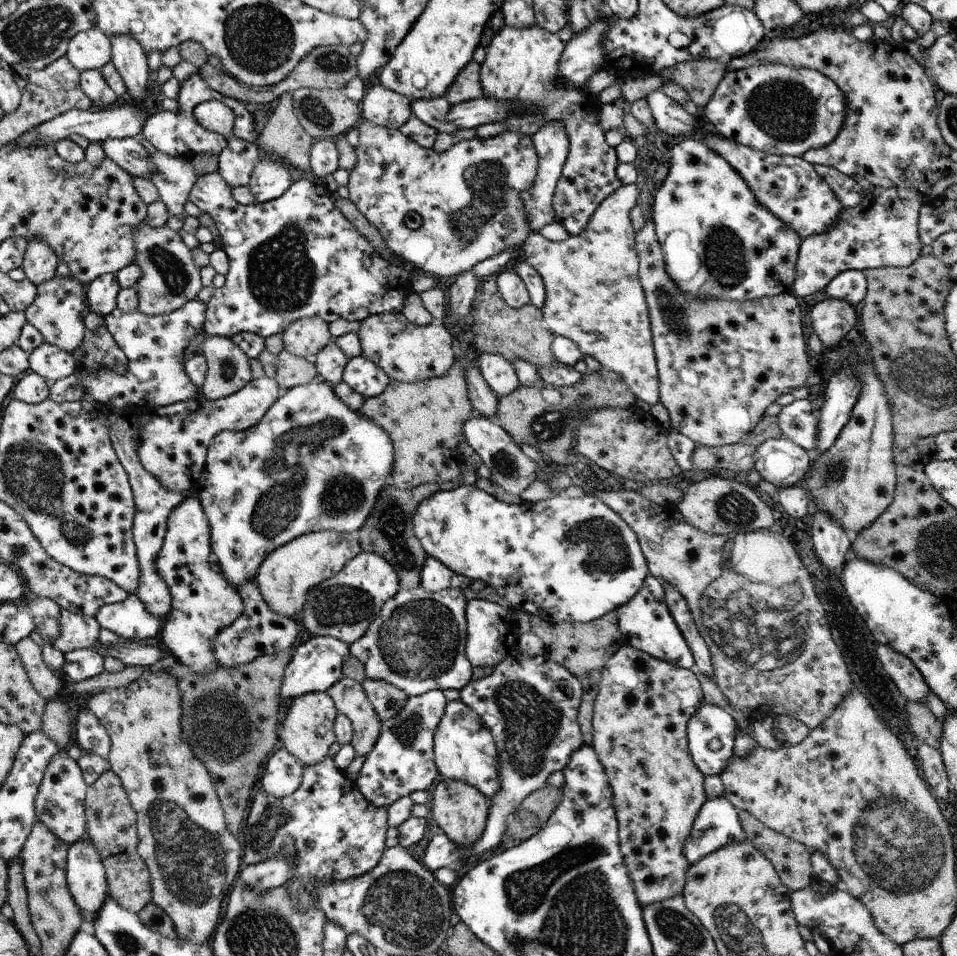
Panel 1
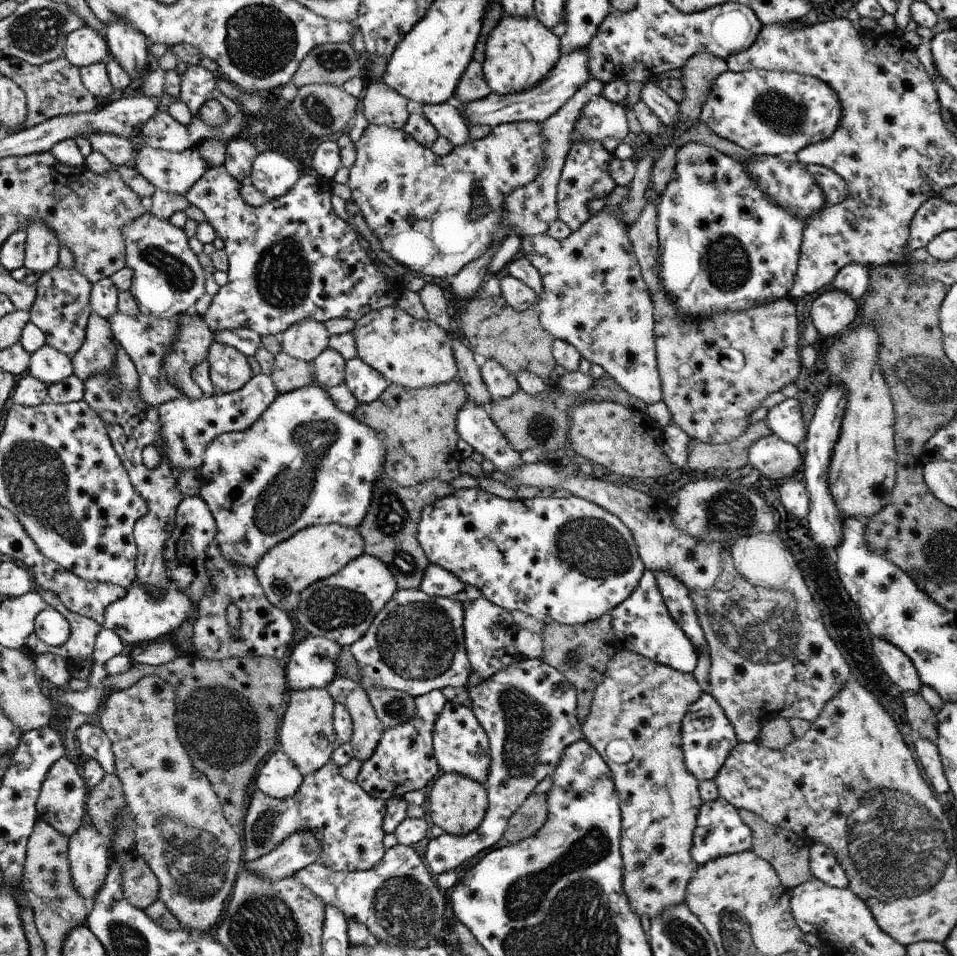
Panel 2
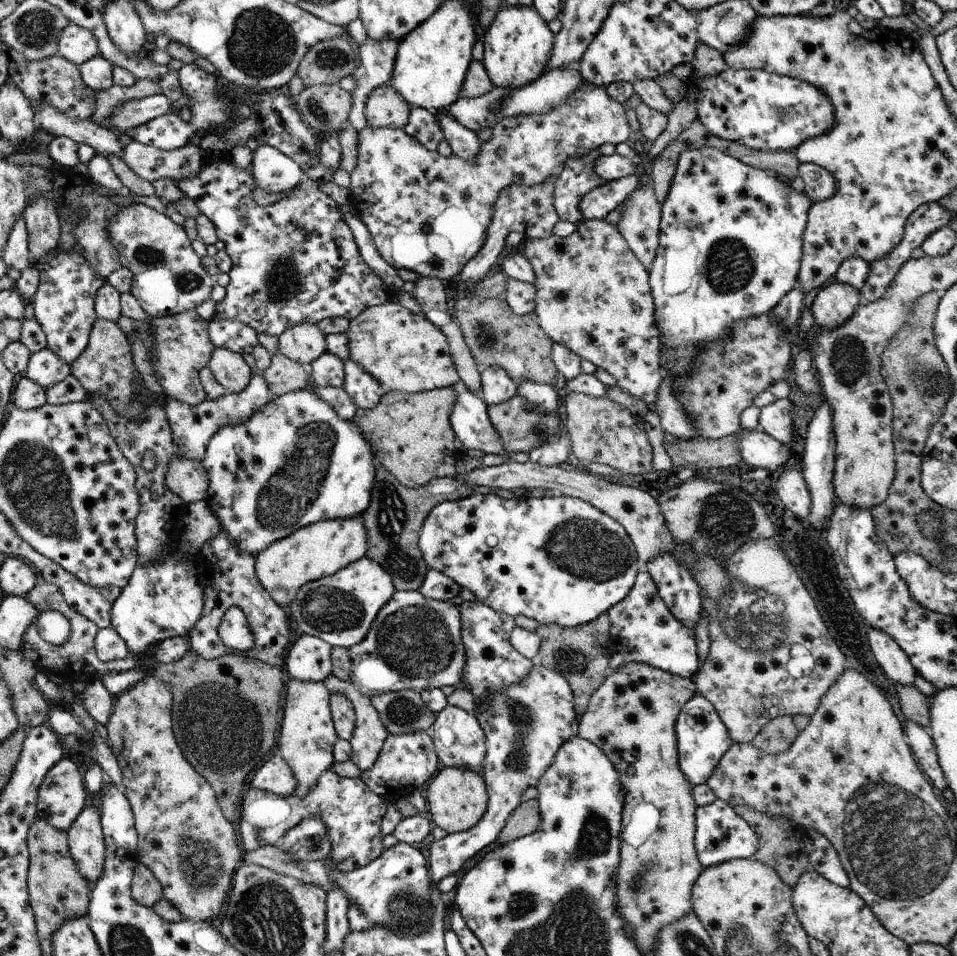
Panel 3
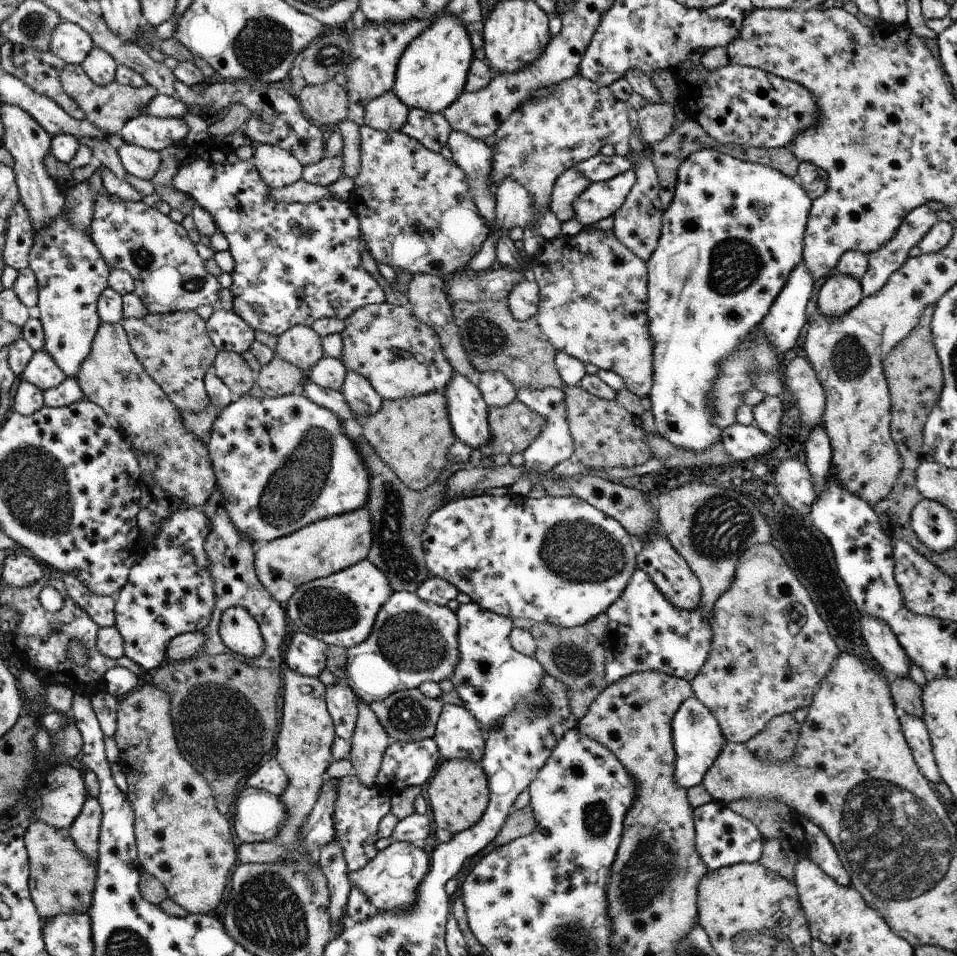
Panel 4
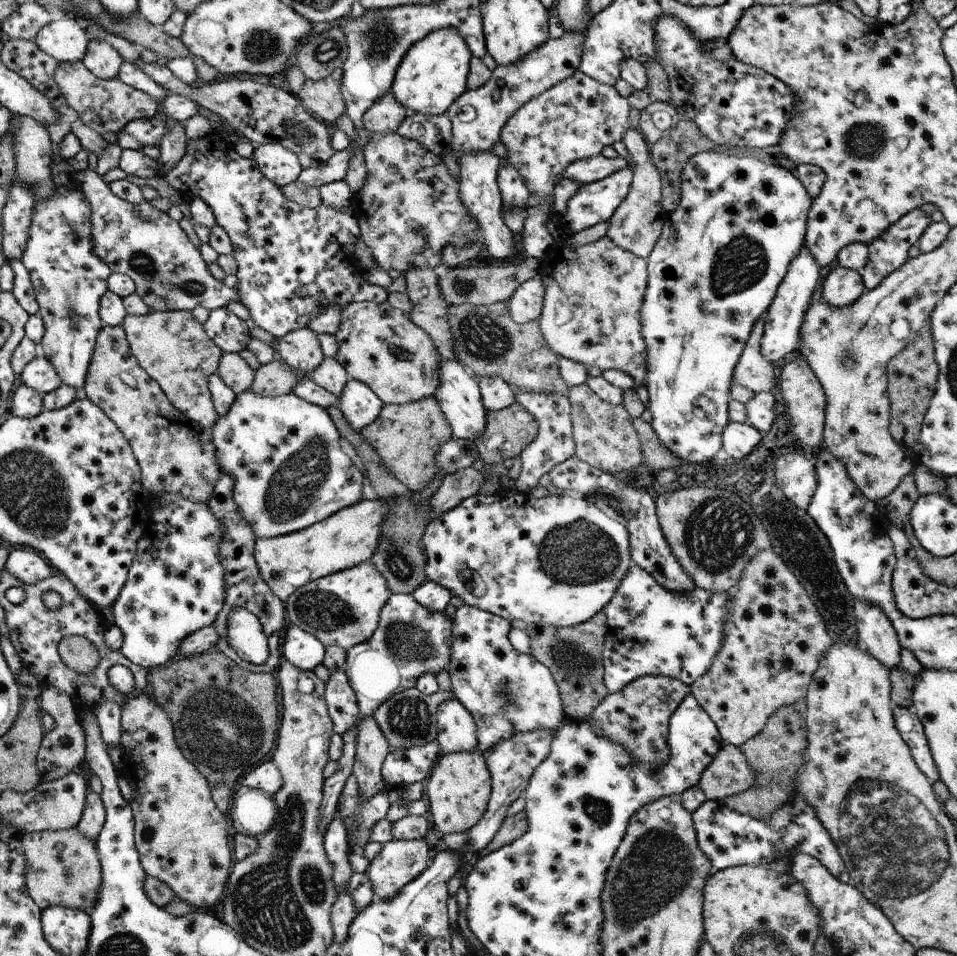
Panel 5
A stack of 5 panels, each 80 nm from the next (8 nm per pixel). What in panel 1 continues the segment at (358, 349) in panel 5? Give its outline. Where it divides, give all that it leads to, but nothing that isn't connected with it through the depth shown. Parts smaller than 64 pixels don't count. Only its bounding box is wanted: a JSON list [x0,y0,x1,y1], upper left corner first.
[357,314,455,383]

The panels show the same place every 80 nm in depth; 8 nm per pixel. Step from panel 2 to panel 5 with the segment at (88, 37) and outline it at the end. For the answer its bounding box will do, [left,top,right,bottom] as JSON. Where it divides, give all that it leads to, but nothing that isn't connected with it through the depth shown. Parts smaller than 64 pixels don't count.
[34,16,90,63]

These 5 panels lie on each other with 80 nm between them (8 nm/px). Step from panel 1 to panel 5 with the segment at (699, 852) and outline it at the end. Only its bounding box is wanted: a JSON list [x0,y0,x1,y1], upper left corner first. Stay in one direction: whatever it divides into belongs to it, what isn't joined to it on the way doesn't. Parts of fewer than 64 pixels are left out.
[692,796,849,882]

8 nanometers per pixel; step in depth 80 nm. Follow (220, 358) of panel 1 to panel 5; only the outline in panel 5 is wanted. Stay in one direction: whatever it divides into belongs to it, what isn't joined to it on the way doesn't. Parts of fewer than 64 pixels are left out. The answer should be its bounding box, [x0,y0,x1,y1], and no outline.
[217,353,255,395]

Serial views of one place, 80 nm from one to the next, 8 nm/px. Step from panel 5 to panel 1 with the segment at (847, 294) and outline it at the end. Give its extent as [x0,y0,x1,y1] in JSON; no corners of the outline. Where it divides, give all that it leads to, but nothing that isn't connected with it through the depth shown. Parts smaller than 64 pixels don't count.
[812,299,858,349]

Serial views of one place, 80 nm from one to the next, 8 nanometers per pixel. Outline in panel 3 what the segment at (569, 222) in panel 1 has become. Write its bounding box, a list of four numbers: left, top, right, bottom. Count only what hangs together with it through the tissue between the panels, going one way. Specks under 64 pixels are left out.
[482,6,608,224]

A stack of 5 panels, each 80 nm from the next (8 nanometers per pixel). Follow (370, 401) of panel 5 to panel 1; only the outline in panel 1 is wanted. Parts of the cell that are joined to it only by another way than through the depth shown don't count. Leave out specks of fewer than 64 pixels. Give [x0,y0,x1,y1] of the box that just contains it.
[343,355,391,399]

